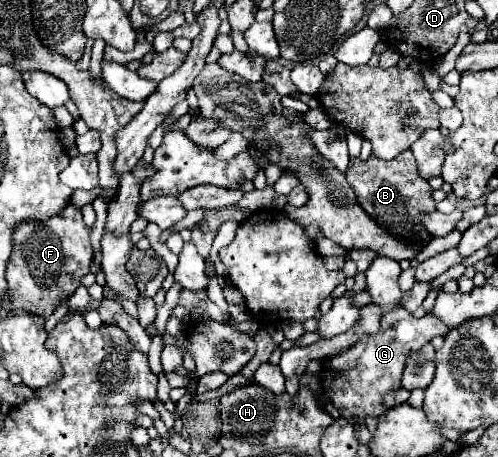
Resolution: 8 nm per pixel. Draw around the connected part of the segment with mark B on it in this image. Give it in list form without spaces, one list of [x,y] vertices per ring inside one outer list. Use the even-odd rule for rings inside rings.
[[[405,150],[403,154],[399,154],[393,160],[381,160],[381,158],[371,156],[367,162],[361,162],[359,158],[353,158],[349,162],[345,176],[357,194],[359,206],[379,226],[389,230],[389,234],[401,236],[409,244],[419,246],[419,250],[423,248],[423,244],[429,242],[431,234],[425,228],[421,228],[419,218],[423,218],[425,214],[431,214],[435,210],[435,200],[431,196],[429,182],[425,178],[421,178],[417,172],[417,164],[415,164],[411,150]]]

